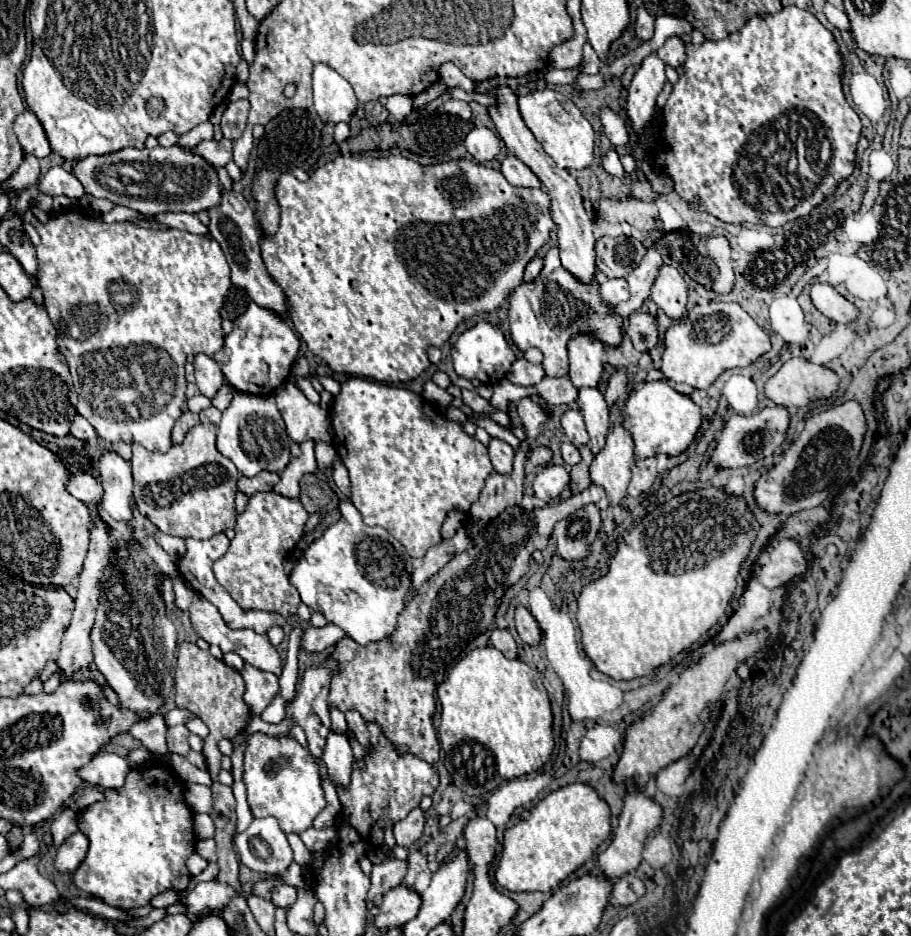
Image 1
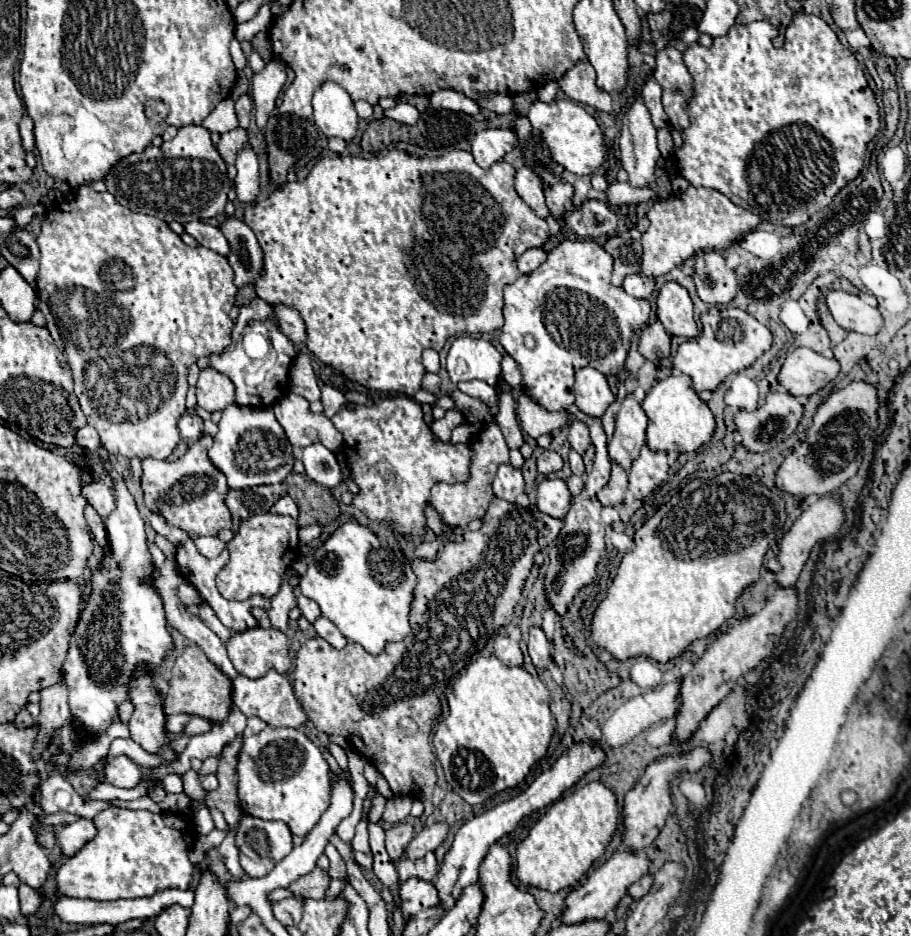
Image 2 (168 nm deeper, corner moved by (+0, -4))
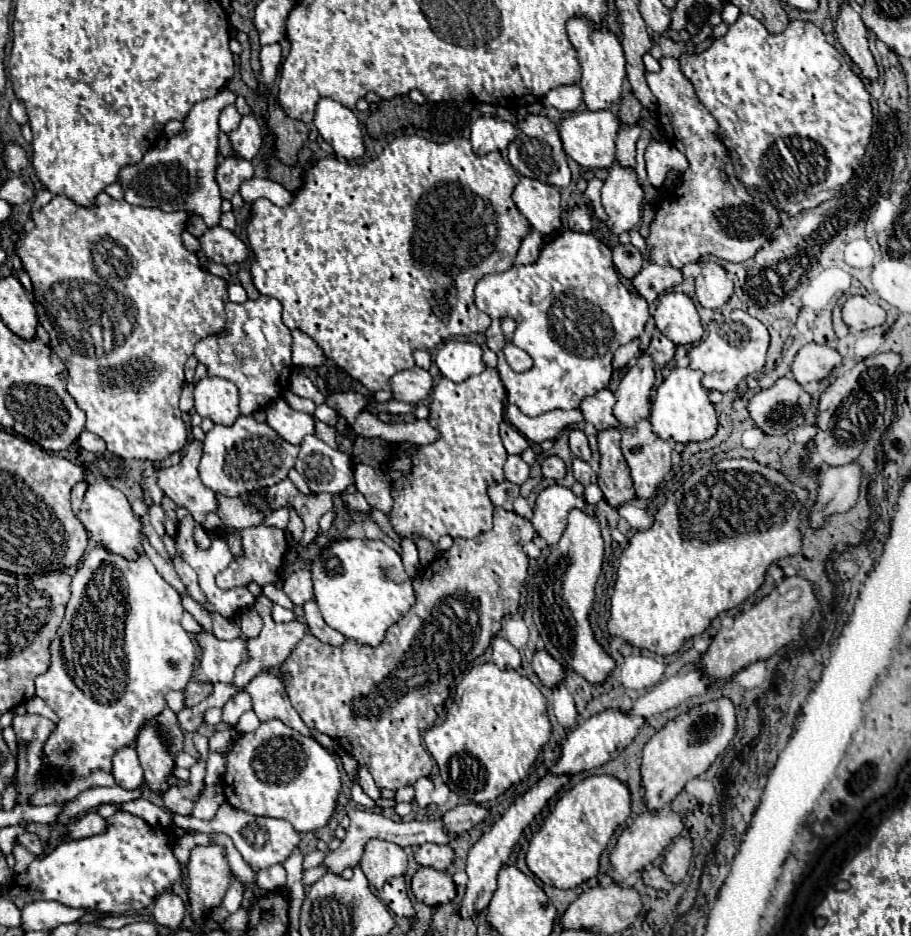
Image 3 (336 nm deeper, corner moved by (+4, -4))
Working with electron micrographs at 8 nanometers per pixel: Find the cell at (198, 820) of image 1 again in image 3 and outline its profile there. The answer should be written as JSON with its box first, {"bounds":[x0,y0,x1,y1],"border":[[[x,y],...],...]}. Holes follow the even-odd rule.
{"bounds":[192,784,226,820],"border":[[[206,784],[204,790],[200,792],[198,802],[194,804],[194,812],[192,812],[192,814],[194,814],[196,818],[210,820],[224,802],[226,802],[226,800],[224,800],[222,786],[220,786],[220,784]]]}

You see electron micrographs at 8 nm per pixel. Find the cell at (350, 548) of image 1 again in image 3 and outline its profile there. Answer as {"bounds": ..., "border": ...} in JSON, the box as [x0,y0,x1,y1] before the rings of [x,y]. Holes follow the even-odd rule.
{"bounds":[312,540,414,646],"border":[[[338,540],[312,564],[314,598],[324,620],[360,644],[378,646],[386,630],[396,624],[414,604],[412,580],[396,550],[382,540]]]}

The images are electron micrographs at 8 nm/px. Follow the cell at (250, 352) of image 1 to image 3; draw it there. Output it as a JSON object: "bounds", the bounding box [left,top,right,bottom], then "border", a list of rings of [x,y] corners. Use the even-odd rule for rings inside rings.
{"bounds":[194,296,292,416],"border":[[[260,296],[258,300],[248,300],[244,304],[226,304],[226,334],[222,336],[206,336],[196,344],[194,356],[200,364],[206,366],[208,376],[220,376],[230,382],[234,382],[240,390],[240,410],[244,416],[252,416],[258,410],[264,410],[272,400],[280,398],[288,390],[288,380],[292,374],[292,360],[290,360],[290,344],[292,336],[290,330],[284,326],[282,318],[282,304],[272,296]]]}

